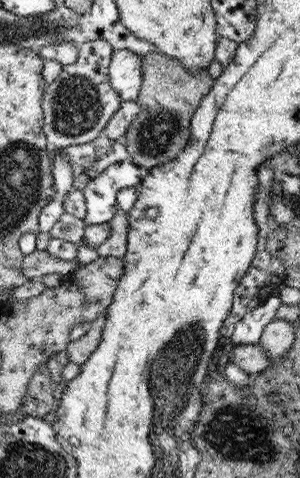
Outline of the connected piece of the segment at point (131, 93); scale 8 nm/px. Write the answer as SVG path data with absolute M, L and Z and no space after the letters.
M120 49L112 54L110 79L113 91L121 96L121 101L138 99L142 85L142 57L137 52Z

